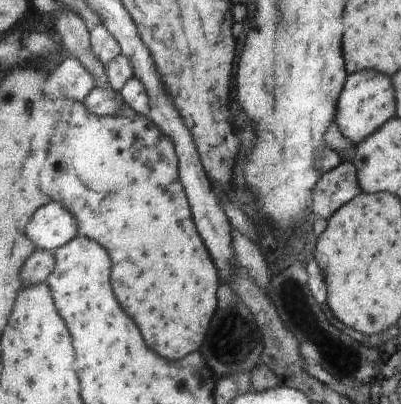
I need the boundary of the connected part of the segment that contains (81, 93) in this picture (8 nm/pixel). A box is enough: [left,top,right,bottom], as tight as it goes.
[45,56,90,102]

